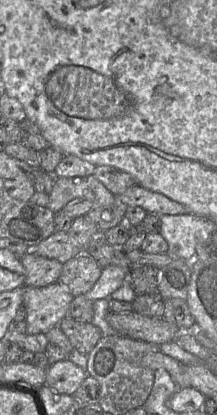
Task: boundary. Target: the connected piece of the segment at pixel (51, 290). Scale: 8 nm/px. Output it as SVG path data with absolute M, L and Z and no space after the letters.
M60 282L44 287L23 285L26 333L42 336L68 315L74 295Z

